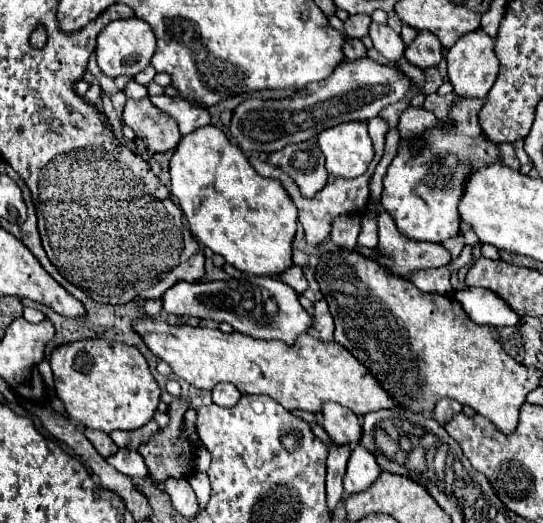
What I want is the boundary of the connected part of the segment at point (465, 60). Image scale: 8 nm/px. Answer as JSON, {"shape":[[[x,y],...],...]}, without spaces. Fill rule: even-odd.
{"shape":[[[483,29],[463,35],[447,51],[447,77],[449,77],[449,83],[453,85],[453,93],[467,99],[485,99],[497,79],[497,65],[499,61],[493,51],[493,39]]]}

